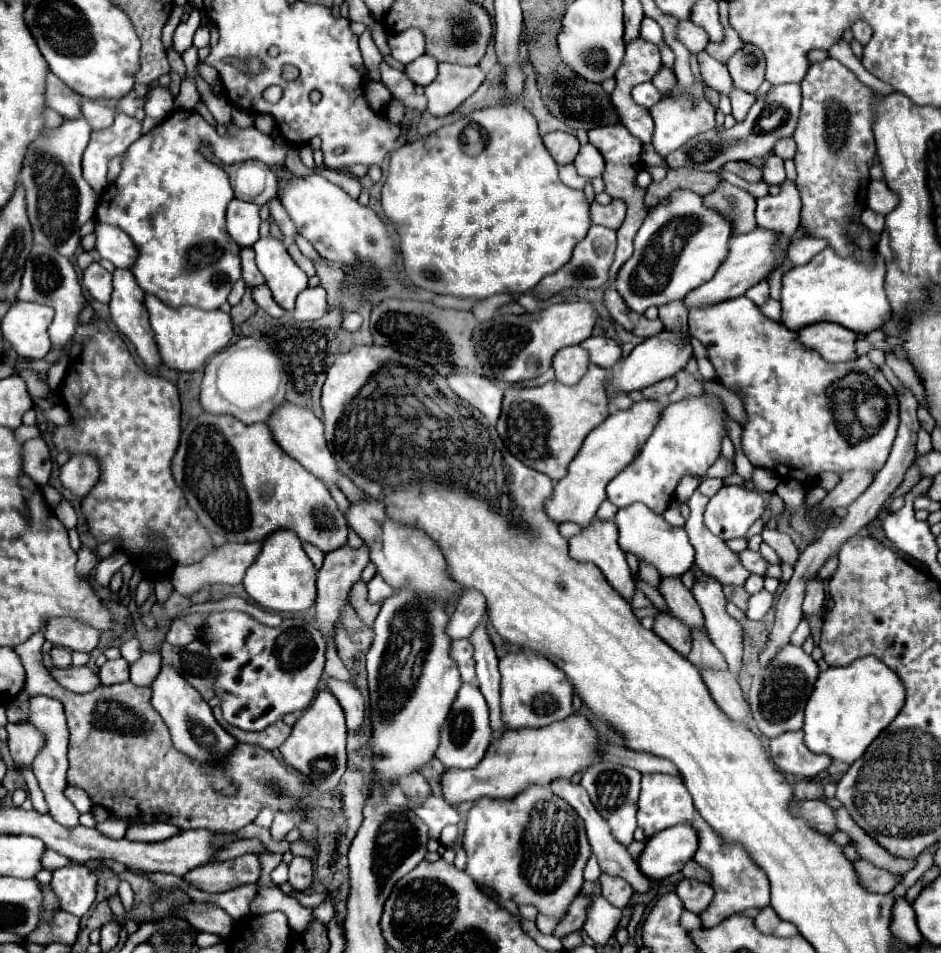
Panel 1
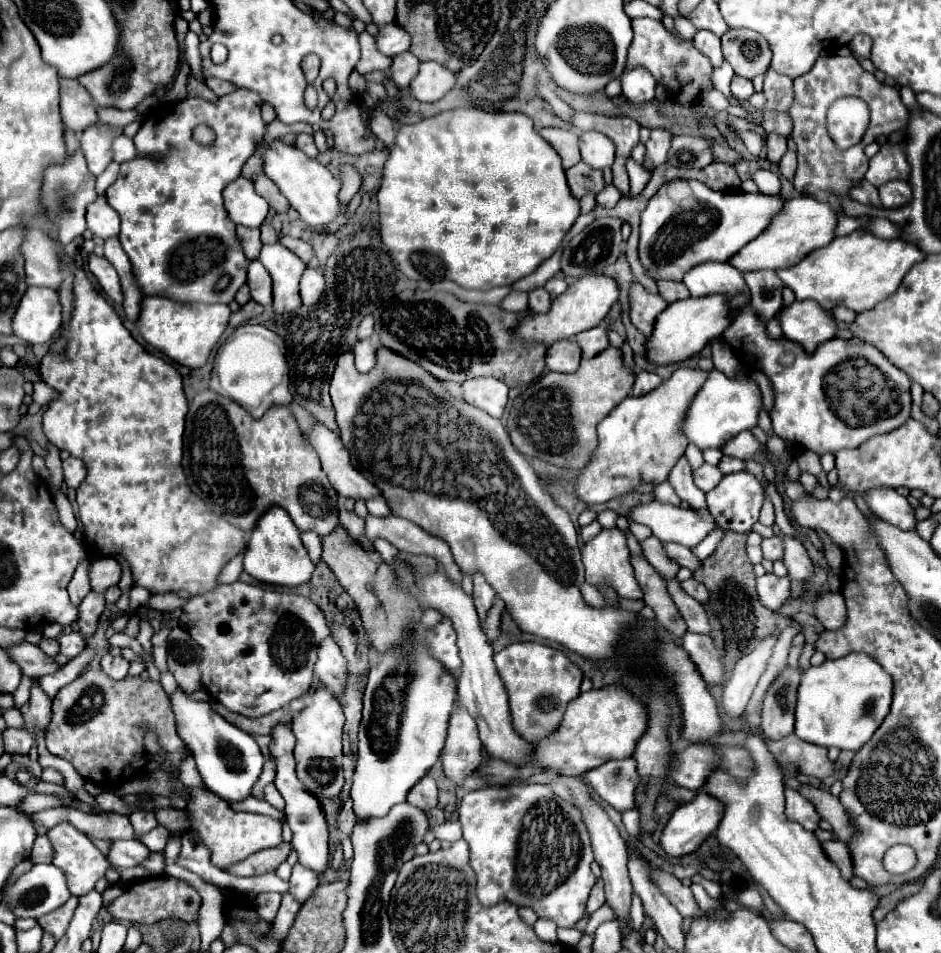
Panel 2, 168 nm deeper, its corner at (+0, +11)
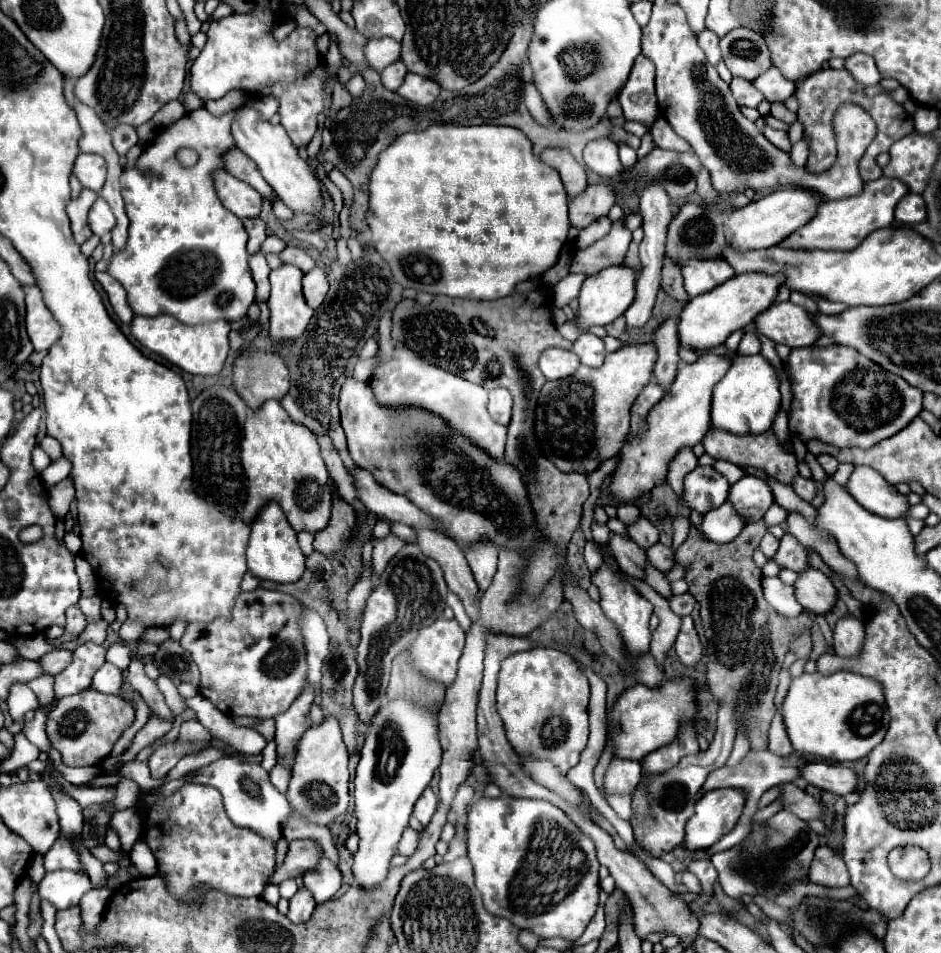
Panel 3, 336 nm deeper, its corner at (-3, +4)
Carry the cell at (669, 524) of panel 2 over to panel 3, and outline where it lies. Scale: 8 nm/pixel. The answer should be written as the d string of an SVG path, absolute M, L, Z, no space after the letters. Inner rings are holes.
M723 503L721 507L703 513L701 523L693 527L701 539L707 539L711 543L729 543L741 533L745 523L733 515L733 507L729 507L729 503Z

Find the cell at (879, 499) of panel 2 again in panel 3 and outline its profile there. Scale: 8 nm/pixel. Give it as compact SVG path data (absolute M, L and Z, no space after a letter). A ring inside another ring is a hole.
M855 467L847 491L867 511L885 519L909 519L909 501L873 467Z

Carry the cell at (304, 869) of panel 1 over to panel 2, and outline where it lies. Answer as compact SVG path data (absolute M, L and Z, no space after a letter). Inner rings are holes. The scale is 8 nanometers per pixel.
M296 864L290 876L290 894L298 900L298 902L306 902L314 888L318 886L318 876L314 876L316 872L312 872L310 868L304 868L302 864Z

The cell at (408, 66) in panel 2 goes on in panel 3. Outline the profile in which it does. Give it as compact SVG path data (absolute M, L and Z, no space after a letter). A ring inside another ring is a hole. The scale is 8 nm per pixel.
M397 61L389 67L385 67L381 71L381 81L385 83L385 87L389 87L391 91L397 91L401 87L401 83L405 81L405 75L407 75L407 67L403 61Z

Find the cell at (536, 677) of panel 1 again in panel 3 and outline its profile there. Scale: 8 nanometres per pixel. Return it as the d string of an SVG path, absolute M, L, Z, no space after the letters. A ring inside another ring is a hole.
M535 647L529 651L509 655L501 663L497 681L497 711L503 719L507 739L519 755L531 753L539 759L547 759L555 763L561 773L567 773L571 767L575 767L579 763L579 753L583 751L589 735L587 701L589 701L589 681L585 673L577 667L575 659L567 653L547 647Z

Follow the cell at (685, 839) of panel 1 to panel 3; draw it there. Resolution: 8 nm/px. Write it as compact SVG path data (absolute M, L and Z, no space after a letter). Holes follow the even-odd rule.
M709 791L695 803L695 815L687 821L683 847L687 851L705 851L727 835L745 805L741 791Z

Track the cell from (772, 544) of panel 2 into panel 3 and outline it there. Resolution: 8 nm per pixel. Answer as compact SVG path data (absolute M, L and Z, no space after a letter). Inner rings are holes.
M785 533L783 535L783 539L779 543L779 549L777 549L773 561L779 567L791 569L791 571L801 571L801 567L807 567L809 565L805 547L791 533Z

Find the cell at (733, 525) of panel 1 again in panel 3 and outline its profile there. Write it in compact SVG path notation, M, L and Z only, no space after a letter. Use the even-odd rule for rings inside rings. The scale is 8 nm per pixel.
M745 475L729 489L727 501L733 505L737 515L749 525L763 519L765 511L773 503L773 493L765 479Z

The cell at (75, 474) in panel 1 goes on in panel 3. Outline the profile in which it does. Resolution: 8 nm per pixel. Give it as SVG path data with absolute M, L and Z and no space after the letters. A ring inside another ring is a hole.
M69 477L49 489L49 505L57 517L67 515L73 499L75 499L75 487L73 487L73 481Z

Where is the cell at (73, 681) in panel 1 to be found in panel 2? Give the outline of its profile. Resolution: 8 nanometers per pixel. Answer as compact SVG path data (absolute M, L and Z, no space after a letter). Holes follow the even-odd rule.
M14 644L10 648L4 648L10 656L10 660L14 660L20 668L24 676L30 678L42 678L46 674L52 674L54 670L58 670L60 666L52 662L50 656L46 656L38 646L34 644Z

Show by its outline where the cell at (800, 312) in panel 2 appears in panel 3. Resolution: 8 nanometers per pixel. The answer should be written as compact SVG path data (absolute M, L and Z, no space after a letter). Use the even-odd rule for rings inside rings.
M791 301L771 305L755 319L759 333L775 343L793 347L811 347L821 337L821 329L813 315Z

